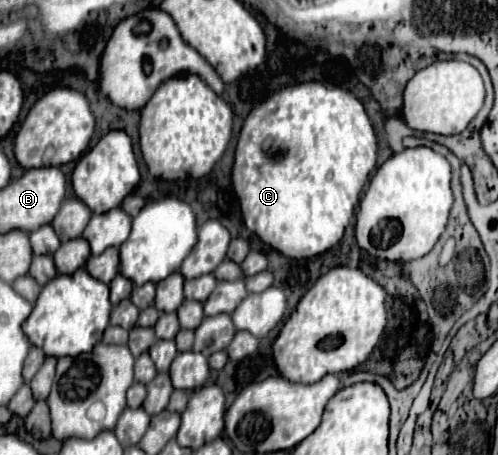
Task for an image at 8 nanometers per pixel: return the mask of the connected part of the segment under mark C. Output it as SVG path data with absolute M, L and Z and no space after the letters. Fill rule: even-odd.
M310 81L276 91L250 111L238 135L232 185L240 201L244 225L264 243L292 259L310 259L334 247L354 215L370 173L376 167L378 142L364 105L346 89Z

